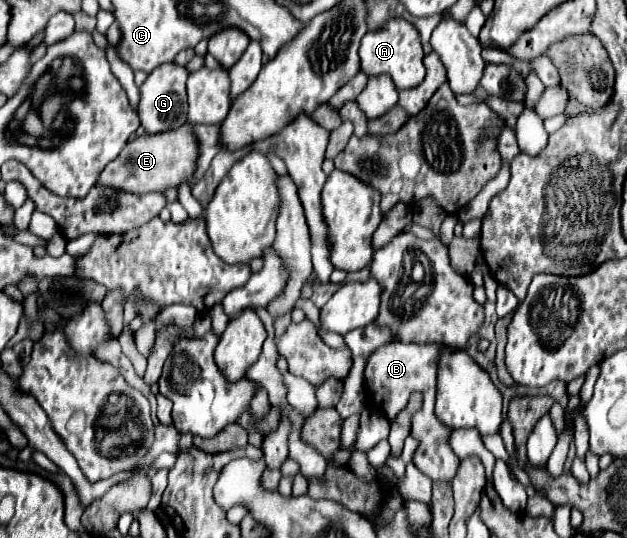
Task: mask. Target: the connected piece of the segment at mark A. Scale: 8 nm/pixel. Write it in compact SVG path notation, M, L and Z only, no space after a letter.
M393 17L389 19L381 29L377 31L367 31L365 37L361 39L359 47L359 57L361 57L361 69L367 75L381 75L389 73L391 79L395 81L397 89L411 89L419 85L425 77L425 67L423 67L423 47L417 29L403 17Z

